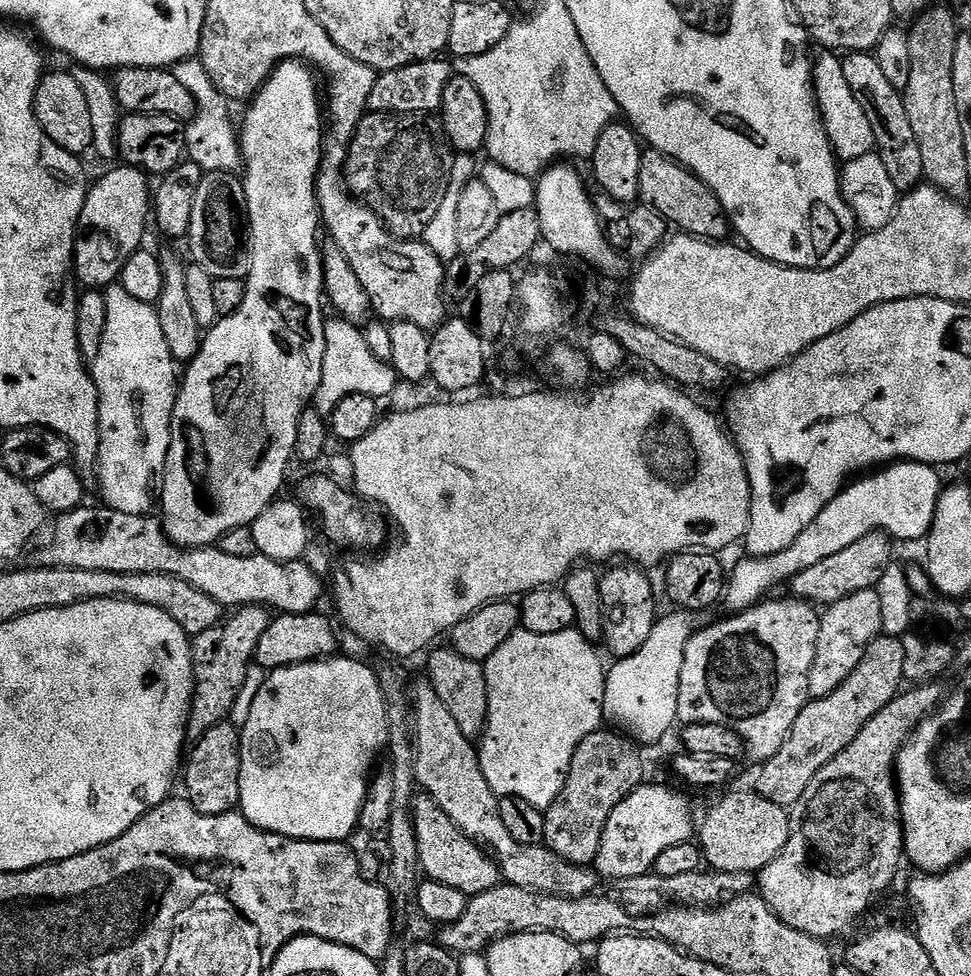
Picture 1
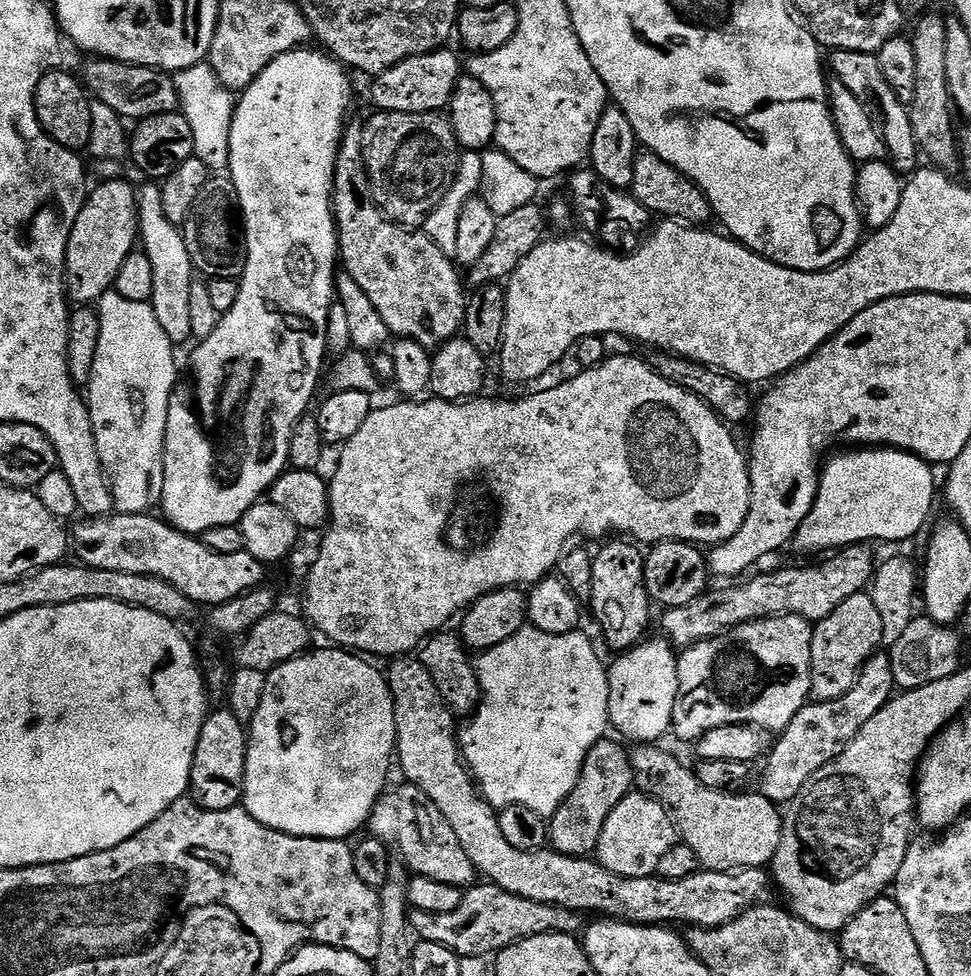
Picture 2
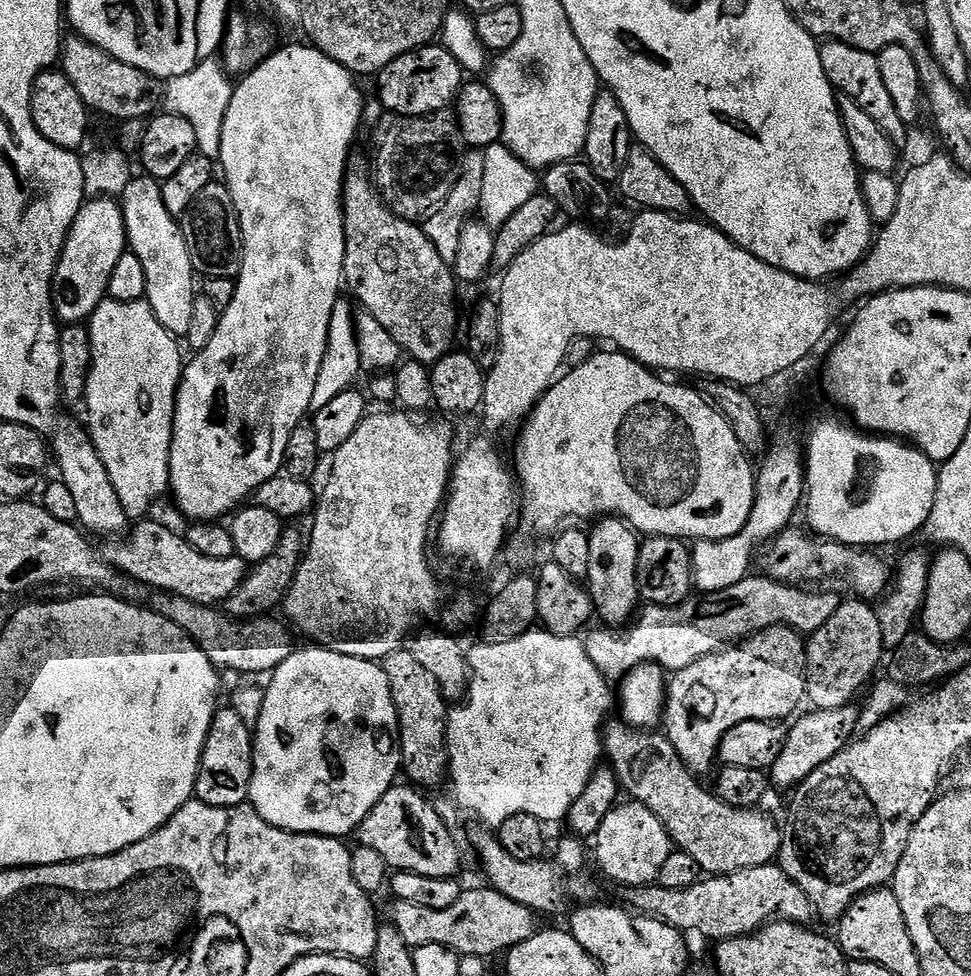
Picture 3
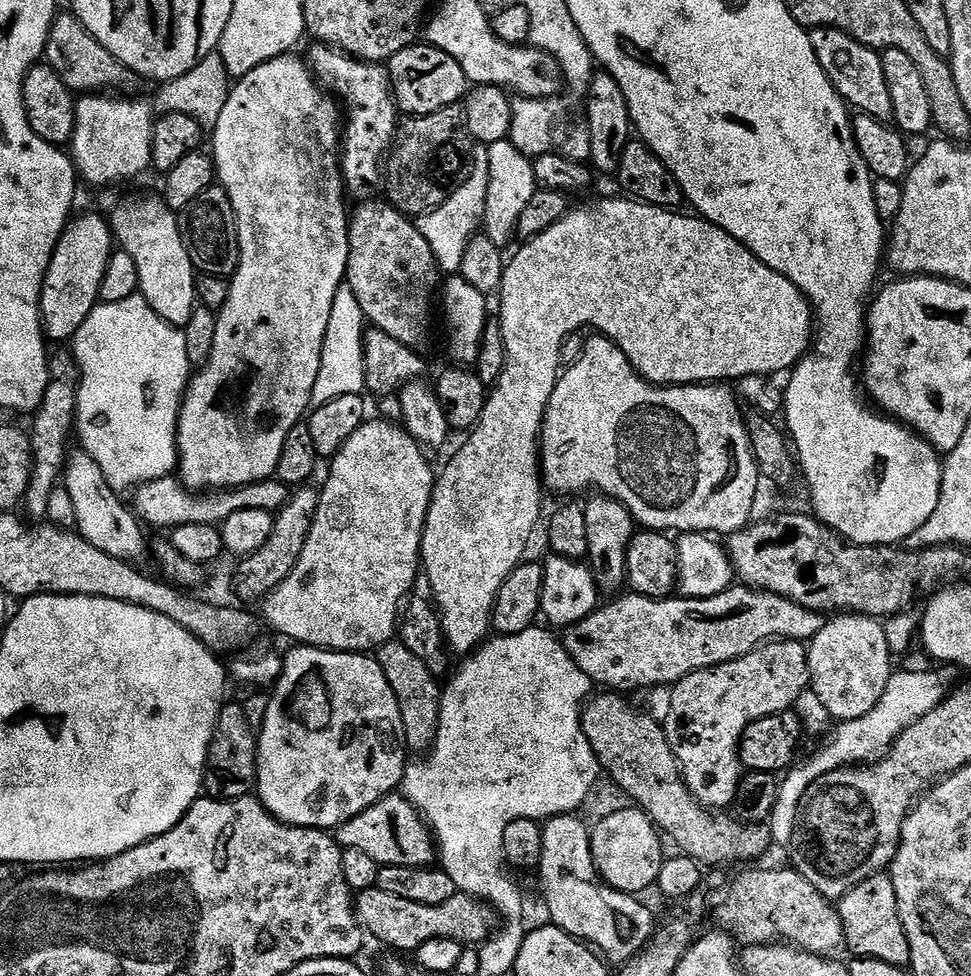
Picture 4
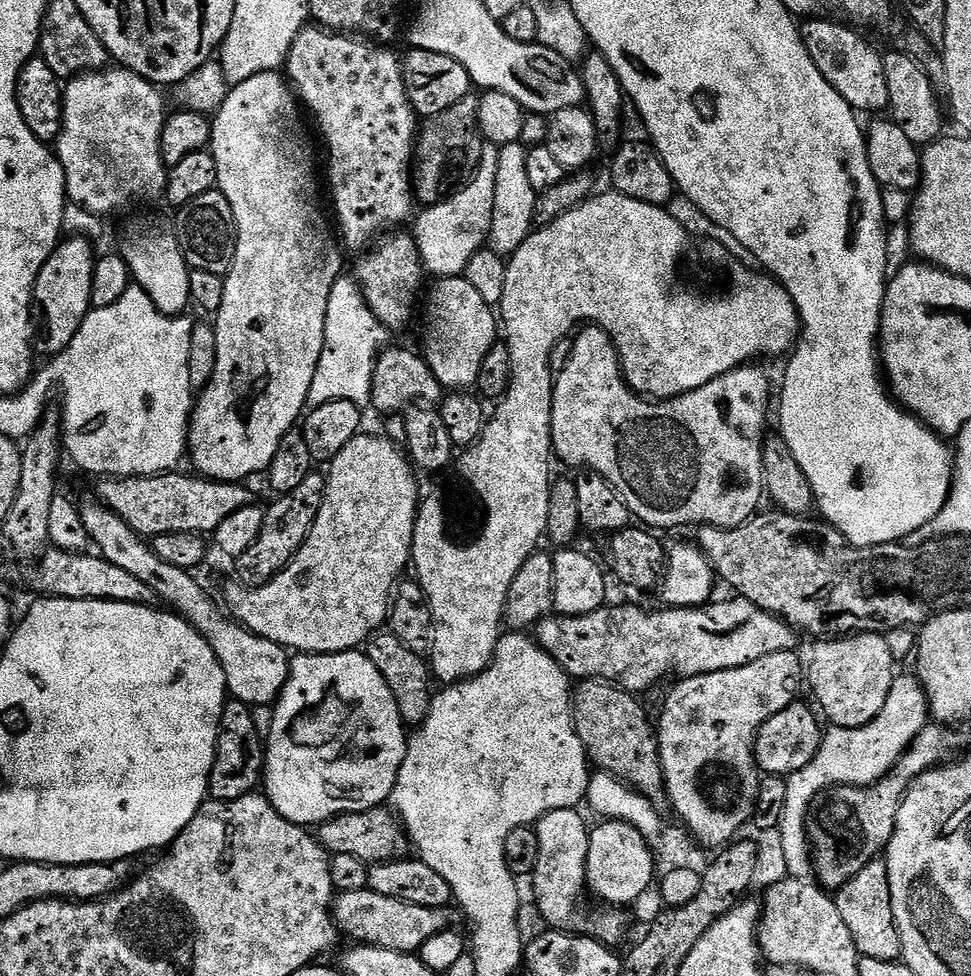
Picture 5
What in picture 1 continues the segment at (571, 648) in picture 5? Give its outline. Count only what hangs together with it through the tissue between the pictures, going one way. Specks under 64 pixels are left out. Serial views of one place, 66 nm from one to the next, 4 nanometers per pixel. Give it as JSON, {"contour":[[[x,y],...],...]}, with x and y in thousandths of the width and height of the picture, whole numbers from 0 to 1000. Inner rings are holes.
{"contour":[[[897,545],[892,547],[892,551],[884,551],[884,555],[875,555],[871,564],[855,572],[847,572],[847,576],[834,580],[834,584],[826,584],[826,588],[817,590],[815,610],[837,621],[852,621],[867,613],[875,613],[875,609],[884,609],[884,605],[902,602],[915,578],[920,577],[919,557],[920,550],[912,545]]]}

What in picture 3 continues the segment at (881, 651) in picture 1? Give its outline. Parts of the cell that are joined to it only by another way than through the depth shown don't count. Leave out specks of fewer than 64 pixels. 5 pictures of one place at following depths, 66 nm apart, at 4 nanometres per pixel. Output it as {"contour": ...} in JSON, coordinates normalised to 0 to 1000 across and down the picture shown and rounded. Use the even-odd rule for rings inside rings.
{"contour":[[[881,720],[872,721],[859,727],[832,727],[825,738],[817,737],[809,752],[809,760],[805,764],[805,773],[801,773],[801,781],[793,788],[793,799],[796,804],[811,809],[823,807],[824,802],[842,785],[855,781],[859,773],[863,773],[867,767],[873,765],[878,754],[886,746],[887,726]],[[820,738],[820,739],[819,739]],[[882,749],[882,751],[880,751]],[[880,751],[880,752],[878,752]]]}

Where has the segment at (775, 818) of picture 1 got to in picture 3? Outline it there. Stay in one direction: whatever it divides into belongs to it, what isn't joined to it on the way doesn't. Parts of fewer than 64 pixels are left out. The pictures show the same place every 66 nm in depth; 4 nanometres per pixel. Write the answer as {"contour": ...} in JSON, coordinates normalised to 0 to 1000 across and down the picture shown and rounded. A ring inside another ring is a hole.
{"contour":[[[627,737],[620,747],[620,770],[625,782],[634,790],[640,808],[647,811],[652,821],[663,824],[682,842],[690,855],[693,866],[699,872],[711,875],[719,883],[722,894],[734,898],[751,898],[760,891],[772,891],[777,887],[789,887],[796,884],[803,875],[805,848],[798,844],[782,827],[757,828],[742,820],[736,810],[724,807],[722,800],[705,787],[702,777],[688,759],[687,753],[676,748],[652,746],[642,737]]]}

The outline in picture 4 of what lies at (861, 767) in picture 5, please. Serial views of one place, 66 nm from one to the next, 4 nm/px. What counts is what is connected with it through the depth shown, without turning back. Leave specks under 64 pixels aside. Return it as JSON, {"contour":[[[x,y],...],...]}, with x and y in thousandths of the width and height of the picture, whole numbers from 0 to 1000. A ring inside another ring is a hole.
{"contour":[[[964,686],[952,690],[920,688],[917,699],[912,699],[912,707],[908,707],[908,715],[904,715],[904,723],[900,723],[900,727],[896,727],[896,732],[888,732],[888,736],[862,741],[861,747],[857,750],[857,759],[847,763],[829,783],[821,782],[802,800],[802,811],[793,837],[796,862],[815,862],[816,856],[820,853],[820,834],[824,823],[830,809],[839,799],[864,787],[890,785],[901,780],[907,772],[918,766],[920,760],[938,742],[945,740],[945,736],[950,736],[958,727],[965,725],[981,708],[981,705],[982,701],[979,701],[970,690],[964,689]]]}

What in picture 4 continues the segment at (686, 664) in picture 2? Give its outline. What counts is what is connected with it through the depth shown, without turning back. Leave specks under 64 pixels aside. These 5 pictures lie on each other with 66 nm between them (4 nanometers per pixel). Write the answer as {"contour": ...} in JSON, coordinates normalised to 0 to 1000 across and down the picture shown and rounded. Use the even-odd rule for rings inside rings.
{"contour":[[[800,656],[785,661],[783,664],[777,665],[772,670],[768,670],[759,676],[753,676],[747,680],[742,680],[738,684],[728,684],[722,689],[711,691],[699,701],[691,706],[692,709],[692,731],[689,732],[688,738],[683,739],[684,751],[688,753],[690,760],[690,768],[694,768],[694,773],[700,780],[700,796],[703,797],[704,803],[709,806],[709,813],[713,815],[719,823],[730,830],[750,830],[757,820],[760,820],[760,813],[763,810],[764,784],[762,781],[762,758],[766,754],[773,742],[779,738],[784,738],[790,734],[796,734],[802,730],[813,728],[817,724],[816,720],[823,715],[827,709],[831,710],[834,705],[832,695],[832,665],[823,656]]]}

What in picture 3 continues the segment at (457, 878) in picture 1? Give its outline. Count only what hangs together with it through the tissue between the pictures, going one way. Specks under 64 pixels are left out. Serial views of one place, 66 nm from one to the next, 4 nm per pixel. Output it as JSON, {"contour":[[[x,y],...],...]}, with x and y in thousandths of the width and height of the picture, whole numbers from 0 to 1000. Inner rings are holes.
{"contour":[[[424,805],[412,806],[403,807],[393,822],[389,822],[389,826],[377,834],[369,849],[370,864],[393,875],[401,890],[408,893],[435,895],[439,900],[469,899],[474,889],[474,869],[464,850],[457,845],[448,826],[436,816],[436,810]]]}

